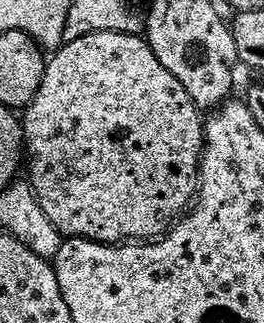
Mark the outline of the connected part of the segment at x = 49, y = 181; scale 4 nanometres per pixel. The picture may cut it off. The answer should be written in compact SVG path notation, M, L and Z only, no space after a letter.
M90 30L82 32L79 38L71 37L63 41L62 45L51 53L54 55L49 55L39 90L24 110L24 117L21 119L24 150L25 153L26 150L30 153L28 186L59 235L89 238L91 242L107 244L118 244L123 240L142 240L150 236L145 234L152 233L157 222L164 221L169 214L174 214L177 210L185 211L186 201L195 197L198 167L204 145L204 118L198 115L201 114L200 108L194 103L192 96L188 96L184 84L180 84L180 80L176 80L176 76L172 76L172 72L168 72L164 64L160 64L145 37L138 35L137 38L130 33L120 30Z

